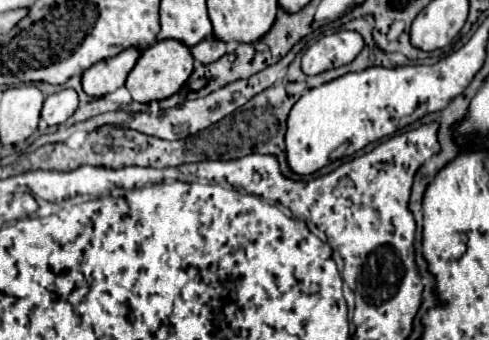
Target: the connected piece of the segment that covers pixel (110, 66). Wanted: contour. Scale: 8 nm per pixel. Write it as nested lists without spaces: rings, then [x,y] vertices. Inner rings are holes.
[[[131,47],[111,59],[103,59],[103,61],[91,65],[81,75],[83,91],[91,97],[103,97],[103,95],[109,95],[115,89],[123,87],[129,71],[137,63],[139,55],[141,55],[141,51]]]

